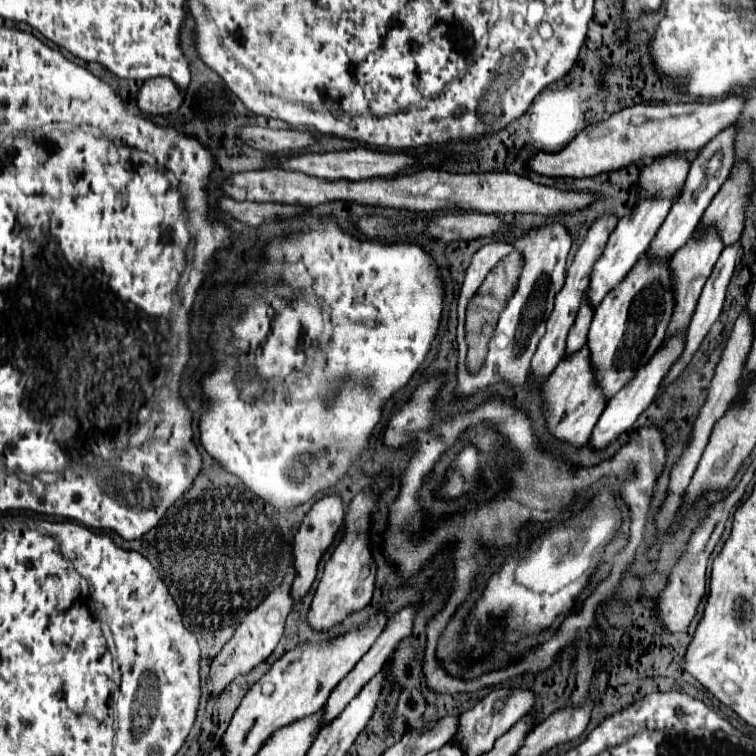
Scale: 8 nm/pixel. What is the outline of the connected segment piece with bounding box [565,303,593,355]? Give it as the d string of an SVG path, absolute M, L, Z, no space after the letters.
M583 303L581 309L577 311L577 319L575 319L573 327L569 329L565 355L571 355L571 353L579 351L587 343L587 333L589 333L591 319L593 319L593 311L589 311L589 303Z

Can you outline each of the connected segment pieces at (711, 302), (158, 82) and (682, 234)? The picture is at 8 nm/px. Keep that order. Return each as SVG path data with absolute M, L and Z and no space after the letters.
M737 241L737 243L733 243L733 245L727 245L727 247L723 249L723 253L721 253L719 261L715 263L715 269L713 269L711 277L707 279L707 283L705 283L705 287L703 287L703 293L701 293L699 303L697 303L697 309L695 309L693 319L691 319L691 323L689 323L689 329L687 329L687 343L685 343L683 357L681 357L681 359L679 359L679 361L671 367L669 375L667 375L667 377L665 377L665 381L661 383L659 395L663 393L663 389L665 389L669 383L673 383L673 381L679 377L679 373L685 369L685 365L687 365L687 363L689 363L689 359L693 357L693 353L699 349L699 345L701 345L703 337L709 333L711 325L717 321L717 317L719 317L719 313L721 313L721 307L723 307L723 301L725 301L725 291L727 291L729 279L731 279L731 275L733 275L733 271L735 271L735 259L737 259L737 251L739 251L739 247L741 247L741 241Z
M153 77L143 83L137 105L147 115L169 115L177 111L181 99L185 99L185 91L181 91L177 83L165 77Z
M727 127L713 141L709 141L707 147L701 147L699 153L697 153L697 157L693 159L691 171L687 175L687 181L683 185L683 191L681 191L679 199L675 201L675 205L671 207L665 223L657 231L655 239L651 241L649 253L653 257L657 257L657 259L671 257L679 247L685 245L685 241L689 239L689 235L695 231L701 215L709 207L711 199L717 195L717 191L721 189L721 185L729 177L733 163L735 163L735 155L733 155L733 127Z

